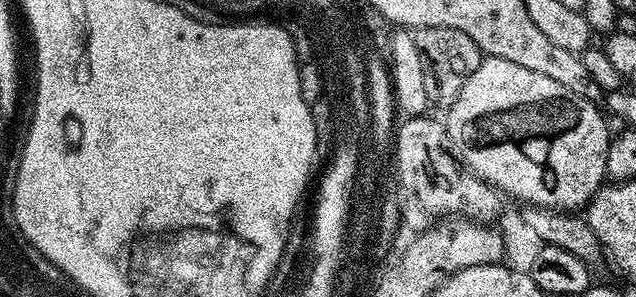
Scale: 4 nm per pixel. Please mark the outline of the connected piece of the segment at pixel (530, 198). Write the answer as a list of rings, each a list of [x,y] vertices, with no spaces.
[[[486,56],[481,62],[481,66],[473,72],[471,79],[463,83],[459,95],[448,106],[449,121],[447,120],[447,132],[456,156],[459,158],[464,168],[470,169],[476,177],[482,177],[488,185],[502,194],[510,193],[513,197],[518,197],[529,207],[540,207],[543,209],[559,209],[562,211],[581,211],[592,201],[597,190],[606,184],[607,174],[607,147],[611,136],[611,129],[605,126],[606,114],[592,101],[586,97],[580,97],[575,91],[563,87],[563,83],[555,83],[555,79],[547,79],[547,75],[539,75],[539,71],[527,71],[527,67],[519,67],[519,63],[511,63],[502,57]]]

